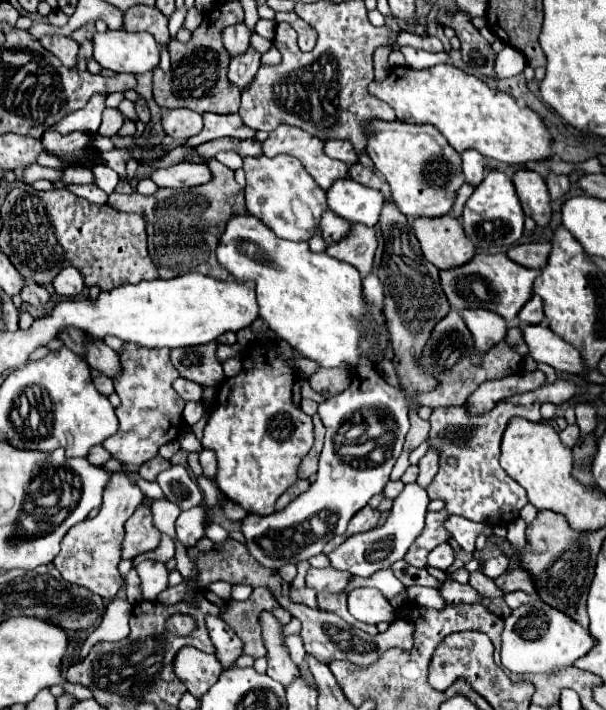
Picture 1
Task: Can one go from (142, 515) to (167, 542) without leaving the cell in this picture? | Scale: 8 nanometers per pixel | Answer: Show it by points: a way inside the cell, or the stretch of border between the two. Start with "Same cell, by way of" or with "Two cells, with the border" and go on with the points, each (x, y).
Two cells, with the border (133, 561), (135, 557), (138, 557), (143, 553), (153, 551), (153, 549), (156, 549), (160, 545), (162, 534)

